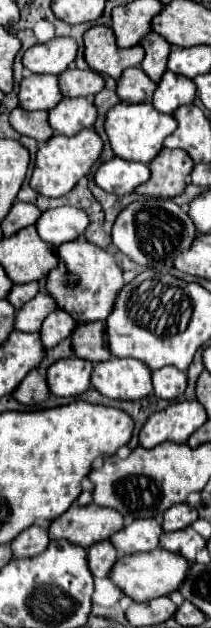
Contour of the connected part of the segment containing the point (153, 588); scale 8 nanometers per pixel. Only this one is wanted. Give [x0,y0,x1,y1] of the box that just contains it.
[111,547,189,601]

